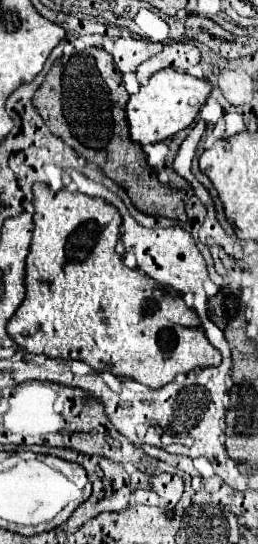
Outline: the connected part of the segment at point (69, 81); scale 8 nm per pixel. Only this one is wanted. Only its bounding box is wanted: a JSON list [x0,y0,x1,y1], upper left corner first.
[33,48,187,222]

